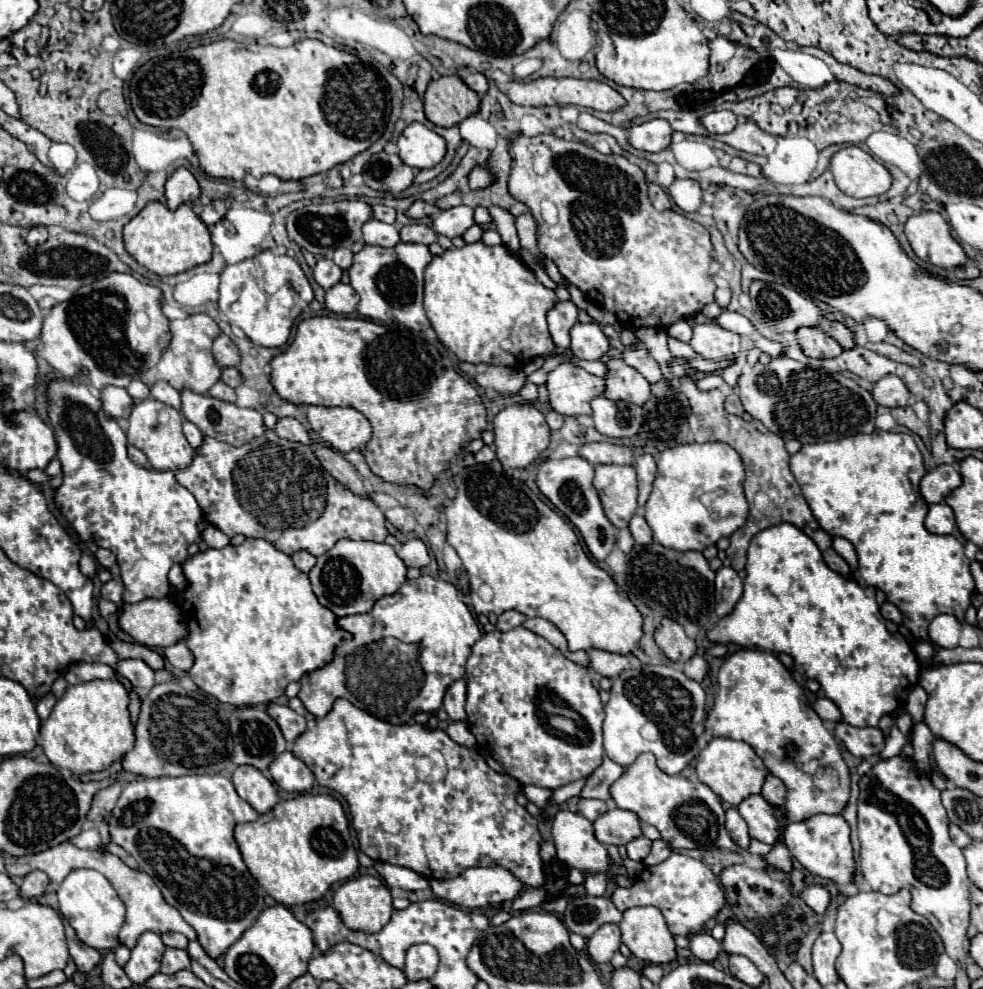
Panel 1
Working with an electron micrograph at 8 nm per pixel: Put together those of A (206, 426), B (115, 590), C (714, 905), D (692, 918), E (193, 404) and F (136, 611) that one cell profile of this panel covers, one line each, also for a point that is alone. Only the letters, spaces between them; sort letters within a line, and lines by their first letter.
A E
B
C D
F

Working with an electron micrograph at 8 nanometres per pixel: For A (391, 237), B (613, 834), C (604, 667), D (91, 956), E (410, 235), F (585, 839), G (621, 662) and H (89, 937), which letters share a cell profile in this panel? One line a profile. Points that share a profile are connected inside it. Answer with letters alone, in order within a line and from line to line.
A
B
C G
D
E
F
H

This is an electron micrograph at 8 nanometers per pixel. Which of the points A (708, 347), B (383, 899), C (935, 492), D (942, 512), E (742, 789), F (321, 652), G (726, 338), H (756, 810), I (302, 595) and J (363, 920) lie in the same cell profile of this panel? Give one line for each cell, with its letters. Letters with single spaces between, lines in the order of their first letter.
A G
B J
C
D
E
F I
H

